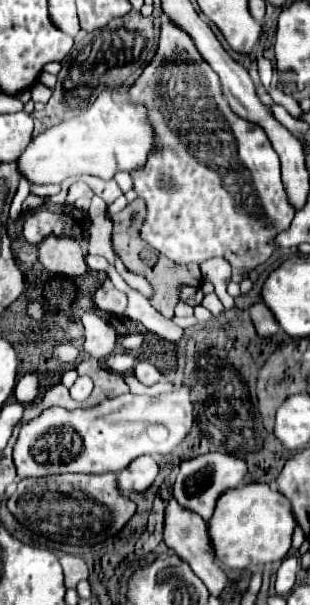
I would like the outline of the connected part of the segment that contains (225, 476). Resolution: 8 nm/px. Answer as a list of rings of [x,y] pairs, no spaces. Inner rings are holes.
[[[211,452],[205,456],[197,456],[193,460],[185,460],[181,464],[179,476],[173,484],[173,498],[177,500],[177,504],[181,508],[187,508],[187,510],[199,514],[203,520],[209,520],[213,516],[213,510],[215,510],[219,496],[225,490],[239,486],[245,472],[247,472],[247,464],[241,458],[221,454],[221,452]]]

